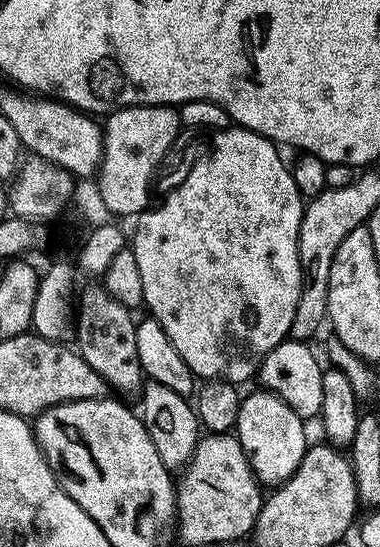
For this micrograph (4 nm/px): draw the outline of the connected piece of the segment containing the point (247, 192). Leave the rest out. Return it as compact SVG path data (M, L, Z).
M237 124L231 125L225 130L213 131L209 135L210 143L199 144L199 154L197 148L190 143L190 137L192 134L189 129L179 129L176 140L168 148L160 167L160 178L174 187L158 203L155 201L153 205L137 215L138 227L135 228L134 234L132 230L132 249L136 256L136 265L140 268L140 280L143 281L143 303L145 309L150 309L147 311L158 321L160 328L164 328L164 332L168 332L168 340L172 340L176 352L180 352L184 364L188 364L188 368L195 376L202 380L223 378L226 382L243 384L242 382L248 381L249 378L253 379L257 375L264 356L268 356L268 352L272 352L272 348L276 348L276 344L287 341L292 328L292 316L296 316L296 300L300 300L298 229L304 209L304 198L298 195L298 190L300 193L306 194L305 196L313 196L319 194L321 190L327 189L325 184L327 163L320 161L314 154L303 153L299 157L302 159L294 166L293 178L289 168L282 163L282 158L278 155L279 147L275 143L256 132L244 130Z

